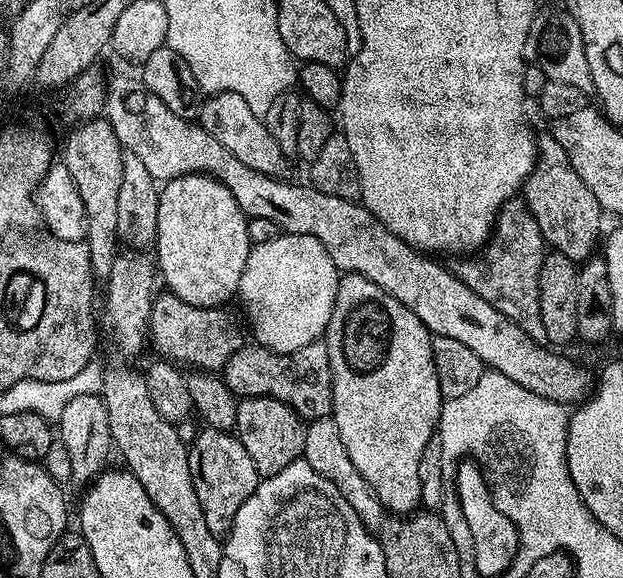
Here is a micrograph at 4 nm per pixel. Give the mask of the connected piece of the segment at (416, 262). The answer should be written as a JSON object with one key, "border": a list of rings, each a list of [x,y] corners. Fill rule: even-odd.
{"border":[[[114,74],[109,75],[106,83],[106,105],[104,107],[104,117],[106,121],[112,124],[112,132],[116,132],[116,140],[122,145],[125,153],[137,156],[145,166],[148,172],[152,172],[152,176],[159,183],[165,184],[171,182],[173,178],[179,178],[185,174],[207,174],[210,178],[215,178],[220,184],[224,184],[224,188],[228,188],[228,192],[232,192],[232,196],[236,200],[236,204],[240,204],[243,214],[247,219],[259,218],[260,220],[276,220],[279,231],[288,234],[300,234],[307,239],[315,238],[320,245],[326,249],[326,254],[330,257],[330,262],[334,266],[339,266],[339,271],[348,274],[359,274],[368,280],[372,280],[374,284],[380,284],[380,288],[384,288],[384,292],[388,292],[392,296],[396,296],[396,300],[400,300],[400,304],[404,304],[404,308],[408,308],[412,312],[416,312],[416,316],[420,316],[420,320],[425,324],[427,330],[434,336],[448,336],[448,340],[460,340],[460,344],[466,345],[467,348],[472,348],[472,352],[476,352],[476,356],[480,356],[480,360],[485,364],[493,373],[503,374],[508,376],[508,380],[516,380],[516,384],[520,384],[520,388],[528,388],[528,392],[536,392],[536,396],[544,396],[548,400],[557,402],[559,404],[567,404],[566,402],[574,402],[573,404],[581,404],[590,397],[592,393],[592,378],[590,382],[590,374],[582,366],[577,366],[570,358],[565,358],[565,353],[559,352],[557,349],[551,348],[549,345],[532,340],[532,336],[528,336],[524,332],[524,328],[520,328],[512,320],[508,320],[508,316],[504,316],[500,312],[496,312],[496,308],[492,308],[492,304],[488,304],[488,300],[484,300],[484,296],[476,296],[476,292],[472,288],[468,288],[468,284],[464,284],[464,280],[460,280],[457,273],[453,269],[445,270],[438,262],[433,262],[433,257],[427,256],[423,251],[414,249],[409,246],[404,240],[400,240],[388,228],[384,228],[384,224],[380,224],[377,214],[373,209],[367,208],[365,205],[358,202],[349,202],[348,200],[340,200],[340,196],[328,196],[328,192],[320,192],[315,186],[303,184],[297,186],[294,182],[282,182],[286,180],[279,180],[271,174],[261,174],[252,168],[248,168],[244,164],[240,164],[240,160],[236,160],[236,156],[232,156],[232,152],[228,152],[228,148],[224,148],[224,144],[220,144],[220,140],[216,140],[216,136],[212,136],[206,131],[201,124],[197,121],[181,118],[176,116],[176,112],[172,112],[160,99],[152,93],[148,87],[143,84],[141,77],[130,74]]]}

